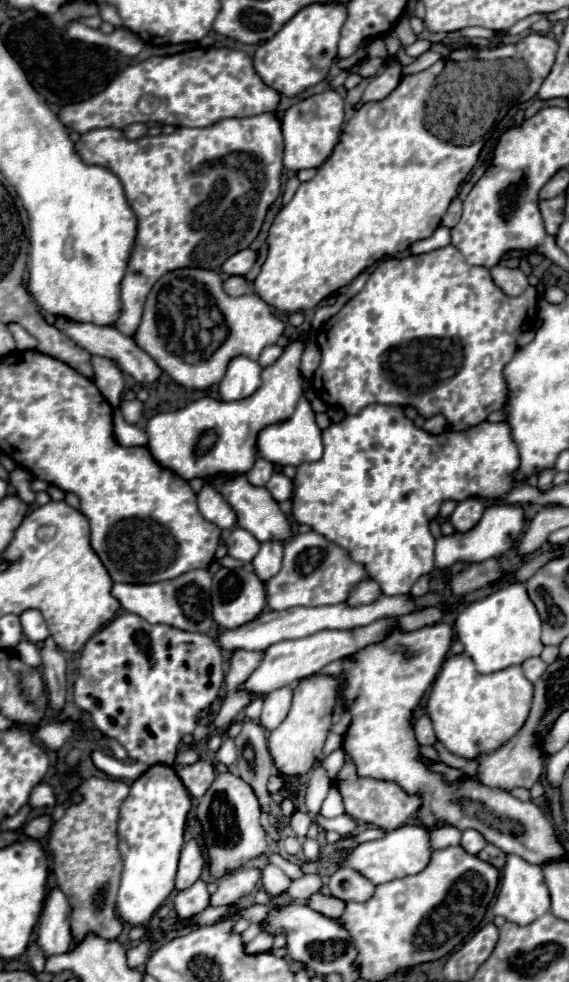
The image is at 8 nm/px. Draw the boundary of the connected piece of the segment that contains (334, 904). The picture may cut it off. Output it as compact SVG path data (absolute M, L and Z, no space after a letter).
M320 893L312 895L312 897L308 899L308 905L310 905L314 911L322 913L324 917L328 917L328 919L338 919L338 917L344 913L344 903L342 903L340 899L336 899L336 897L324 897L324 895L320 895Z

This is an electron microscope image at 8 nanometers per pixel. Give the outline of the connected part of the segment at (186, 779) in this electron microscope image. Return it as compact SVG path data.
M198 759L192 765L174 765L174 769L178 777L182 779L184 787L188 789L188 793L196 799L206 793L206 789L212 785L216 777L212 763L208 763L206 759Z

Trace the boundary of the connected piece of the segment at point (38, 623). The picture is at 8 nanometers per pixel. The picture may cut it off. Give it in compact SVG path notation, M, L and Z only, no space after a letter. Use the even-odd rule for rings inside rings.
M36 609L24 611L24 613L20 615L20 621L22 621L22 631L24 631L26 639L32 641L32 643L40 643L40 641L44 641L44 639L50 635L50 633L48 633L48 627L46 627L46 623L44 623L42 613L36 611Z

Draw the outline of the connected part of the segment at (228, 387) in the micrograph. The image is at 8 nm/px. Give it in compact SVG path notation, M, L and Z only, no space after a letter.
M238 355L228 363L228 371L220 381L220 397L224 401L236 401L252 395L260 387L262 367L244 355Z

